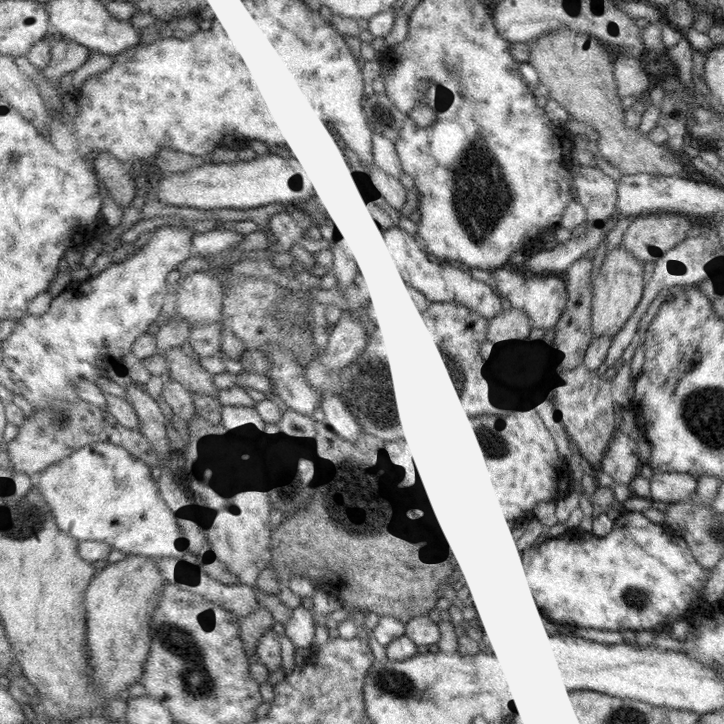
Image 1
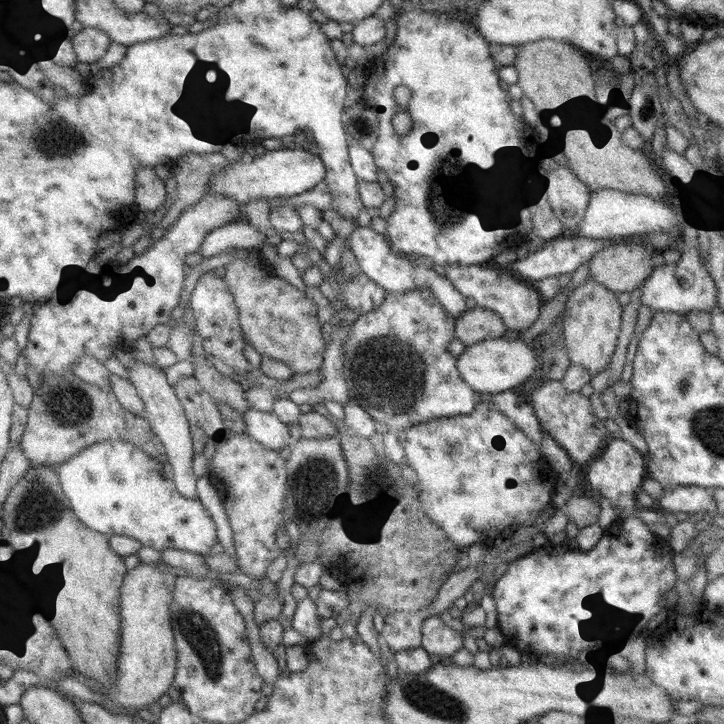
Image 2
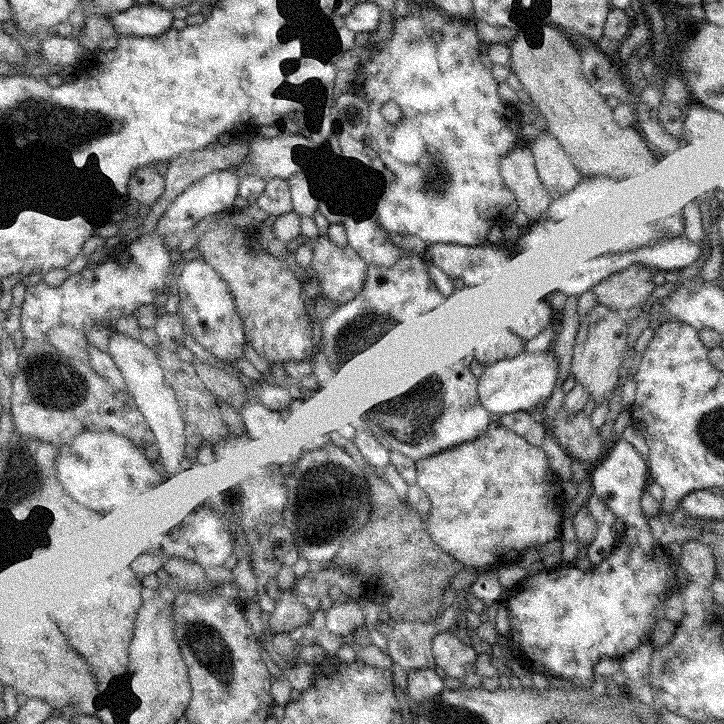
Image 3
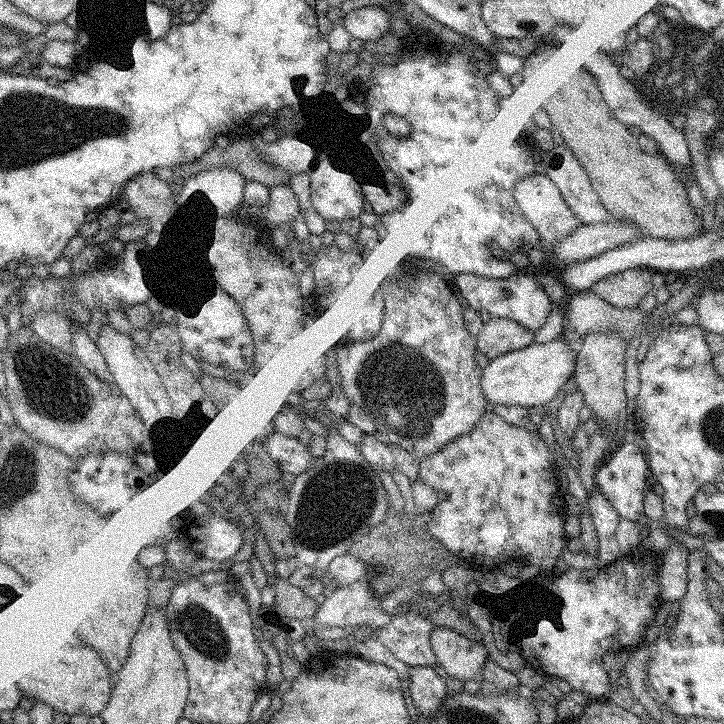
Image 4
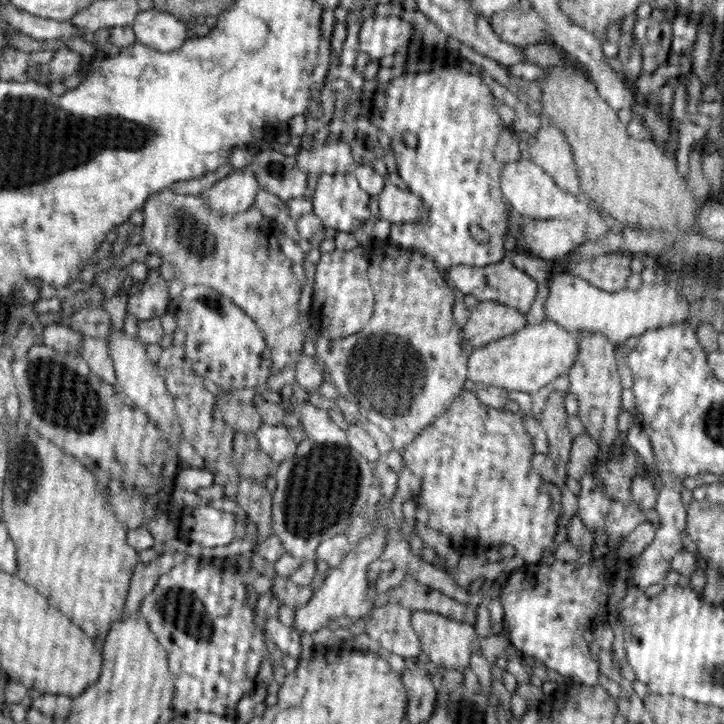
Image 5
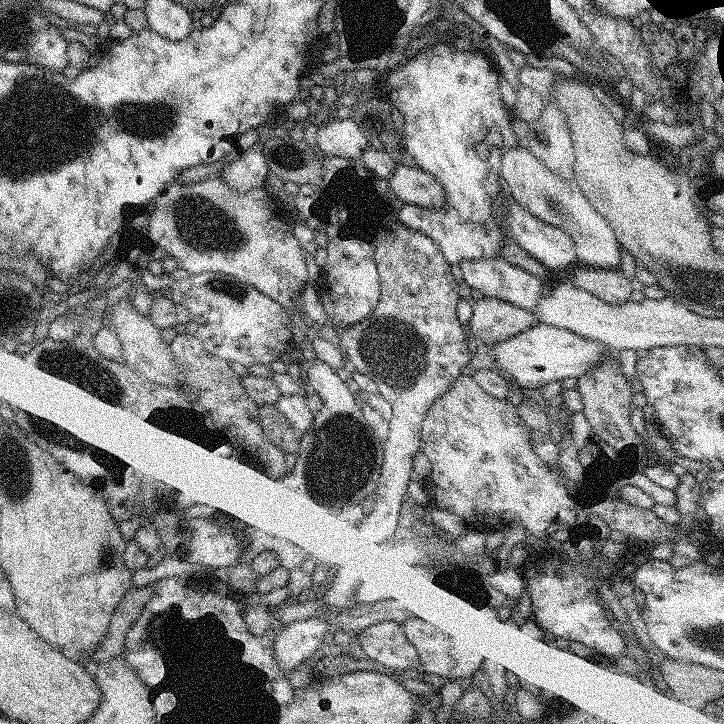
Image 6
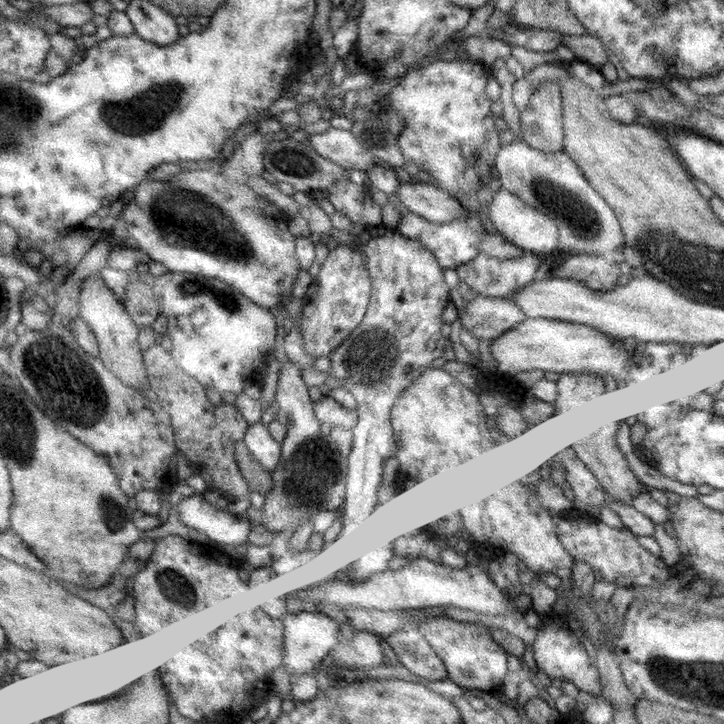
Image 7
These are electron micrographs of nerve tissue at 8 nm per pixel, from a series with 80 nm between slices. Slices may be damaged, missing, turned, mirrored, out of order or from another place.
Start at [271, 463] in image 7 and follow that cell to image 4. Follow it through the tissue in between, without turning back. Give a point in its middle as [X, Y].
[291, 456]

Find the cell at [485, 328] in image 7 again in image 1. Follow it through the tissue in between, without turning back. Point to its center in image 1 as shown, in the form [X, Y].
[504, 328]

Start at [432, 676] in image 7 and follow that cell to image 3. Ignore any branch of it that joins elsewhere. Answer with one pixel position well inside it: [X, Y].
[409, 643]

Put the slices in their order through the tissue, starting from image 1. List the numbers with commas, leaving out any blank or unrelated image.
1, 2, 3, 4, 5, 6, 7

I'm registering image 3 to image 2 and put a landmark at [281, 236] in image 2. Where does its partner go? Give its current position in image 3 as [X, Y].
[270, 218]

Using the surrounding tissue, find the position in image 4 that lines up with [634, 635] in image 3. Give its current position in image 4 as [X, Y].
[641, 637]

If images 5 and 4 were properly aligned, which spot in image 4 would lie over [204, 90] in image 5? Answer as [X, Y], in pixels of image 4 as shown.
[192, 78]

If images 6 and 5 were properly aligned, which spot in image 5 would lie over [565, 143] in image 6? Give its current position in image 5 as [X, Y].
[562, 142]

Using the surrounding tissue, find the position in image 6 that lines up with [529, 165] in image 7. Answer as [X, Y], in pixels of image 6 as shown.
[535, 173]

